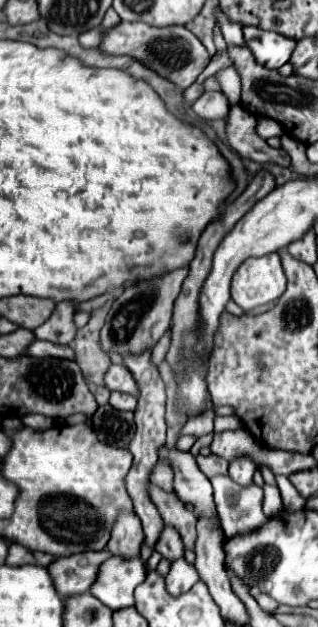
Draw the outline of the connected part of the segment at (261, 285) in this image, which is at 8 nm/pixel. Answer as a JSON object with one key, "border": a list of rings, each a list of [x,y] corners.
{"border":[[[279,253],[247,259],[233,275],[231,299],[243,311],[249,311],[253,307],[277,301],[285,291],[285,283],[287,279]]]}

